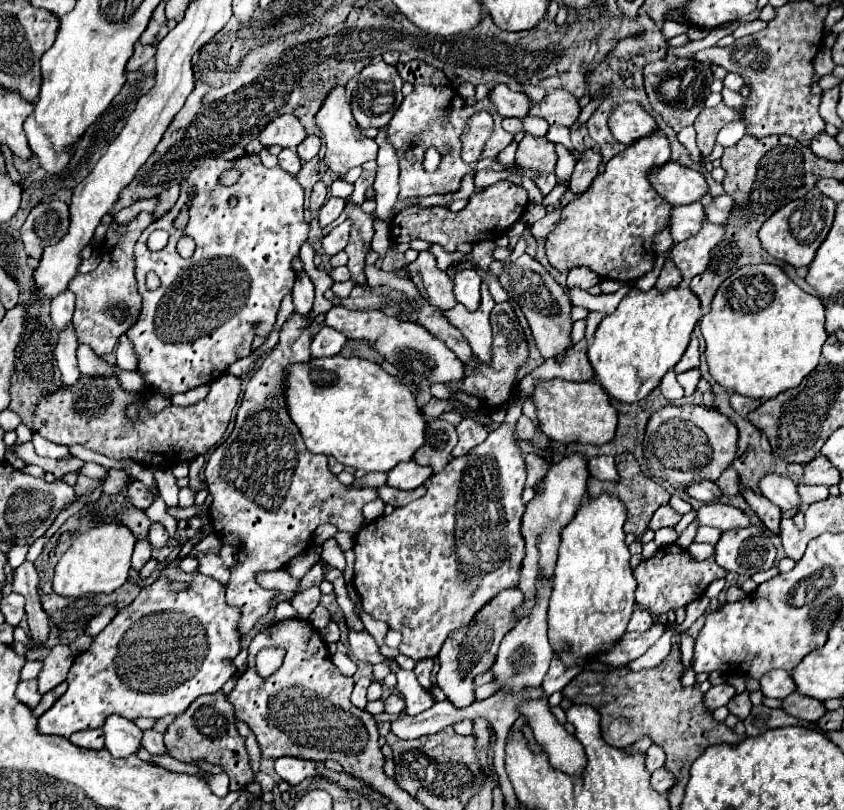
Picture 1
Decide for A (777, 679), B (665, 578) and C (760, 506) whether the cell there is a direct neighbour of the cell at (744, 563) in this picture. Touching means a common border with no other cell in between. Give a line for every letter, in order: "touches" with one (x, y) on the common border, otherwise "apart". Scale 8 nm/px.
A: apart
B: touches (718, 565)
C: touches (766, 529)

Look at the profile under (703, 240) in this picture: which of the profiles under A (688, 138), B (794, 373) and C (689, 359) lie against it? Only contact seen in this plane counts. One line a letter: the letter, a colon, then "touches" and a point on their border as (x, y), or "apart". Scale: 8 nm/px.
A: apart
B: apart
C: apart

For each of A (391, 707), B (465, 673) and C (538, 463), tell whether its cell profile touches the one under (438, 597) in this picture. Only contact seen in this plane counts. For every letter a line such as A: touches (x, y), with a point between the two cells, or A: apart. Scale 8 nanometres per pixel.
A: apart
B: touches (474, 615)
C: touches (526, 471)

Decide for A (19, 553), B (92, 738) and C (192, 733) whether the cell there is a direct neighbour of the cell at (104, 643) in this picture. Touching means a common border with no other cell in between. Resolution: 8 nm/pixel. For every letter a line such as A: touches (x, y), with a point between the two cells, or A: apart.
A: apart
B: touches (84, 729)
C: touches (198, 697)

